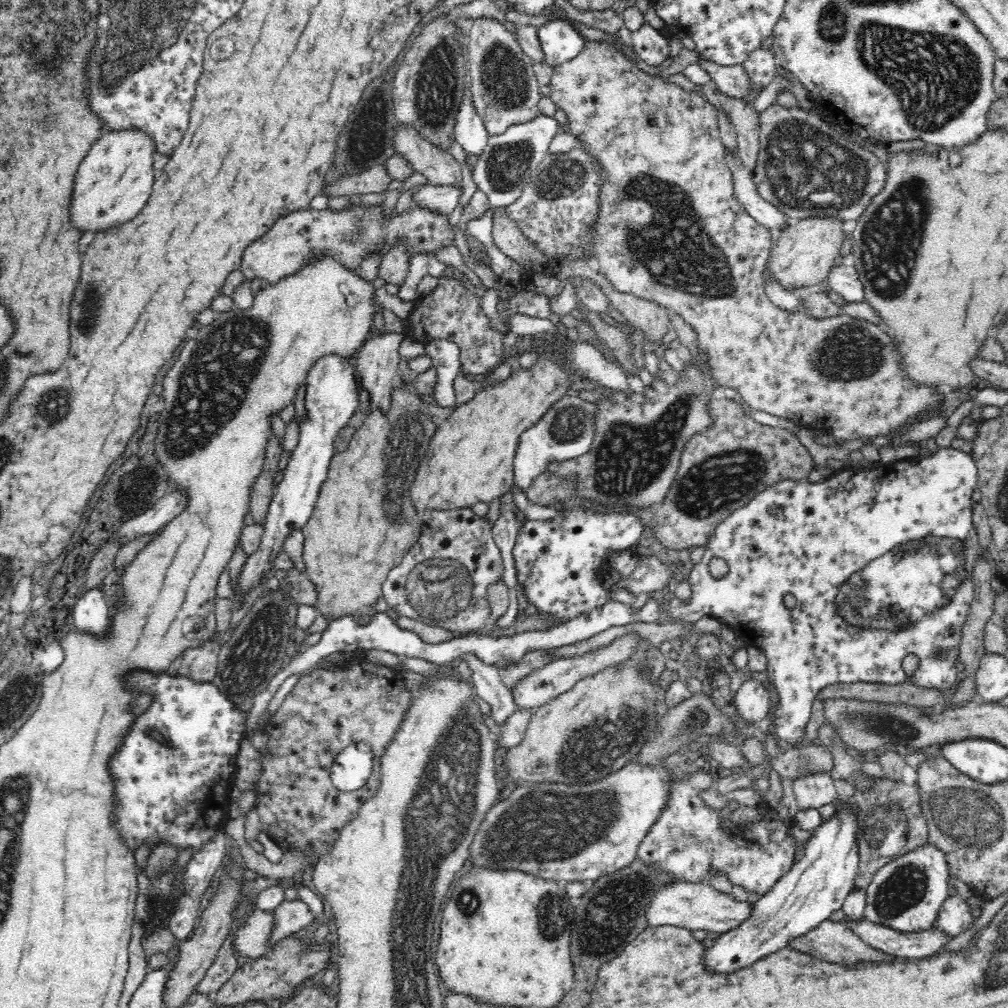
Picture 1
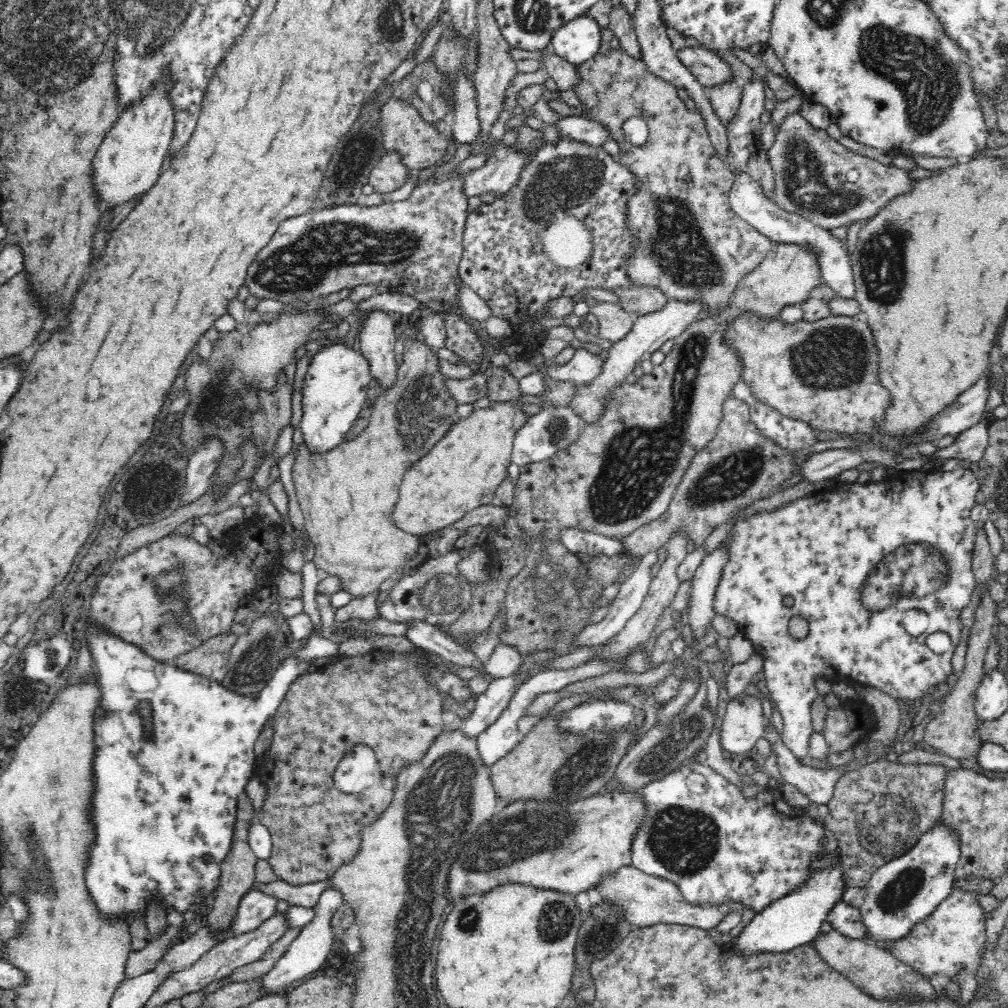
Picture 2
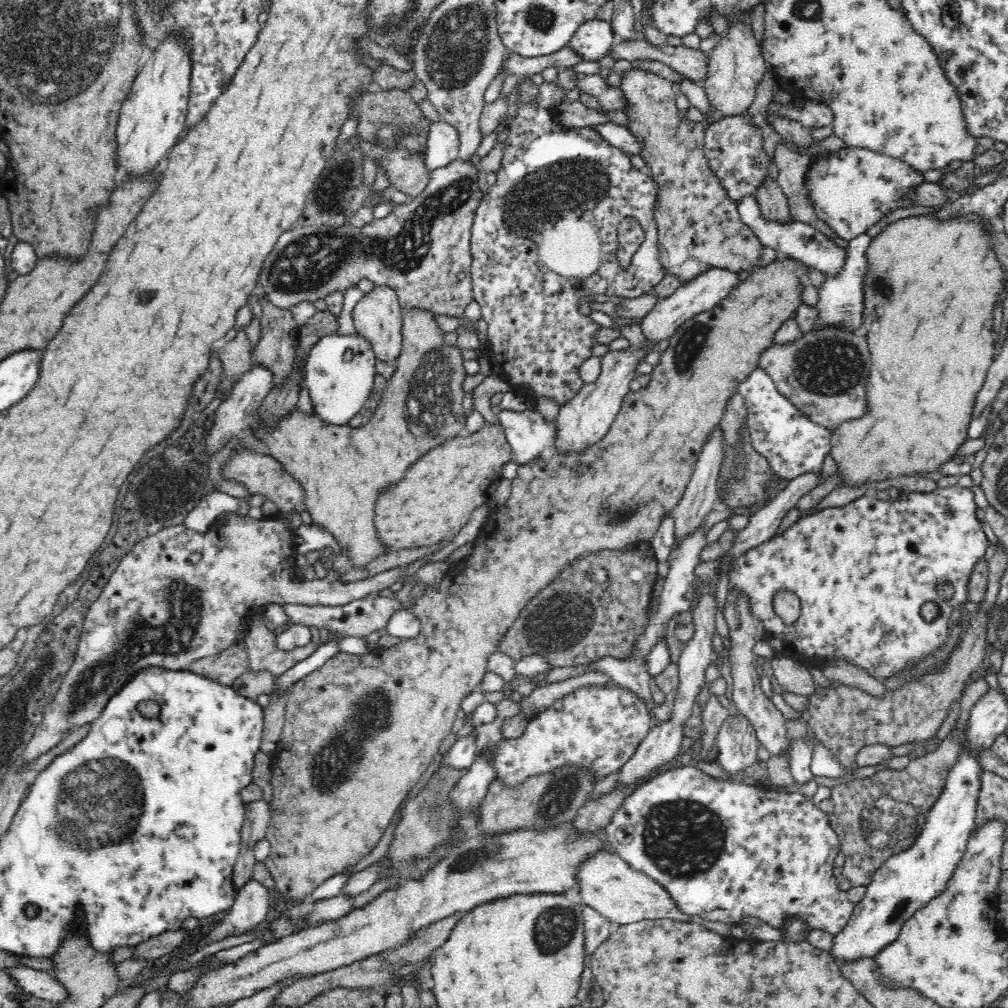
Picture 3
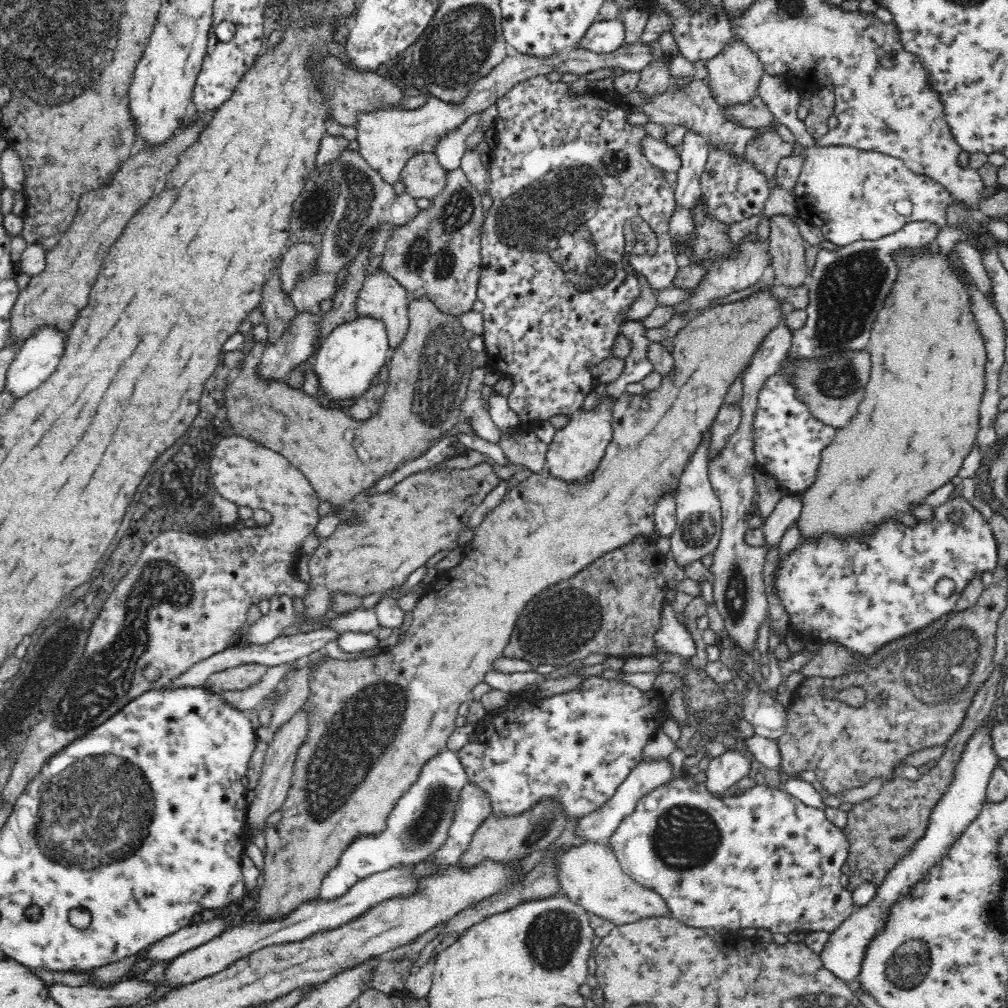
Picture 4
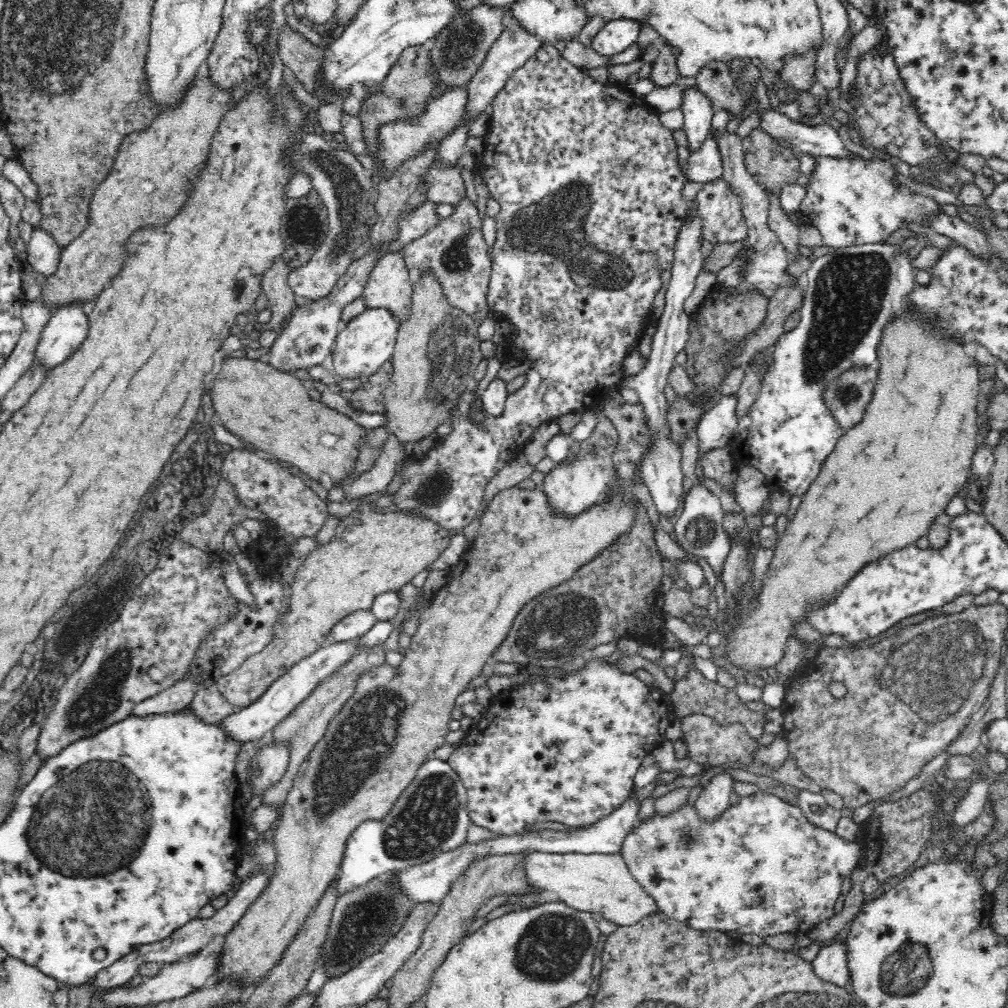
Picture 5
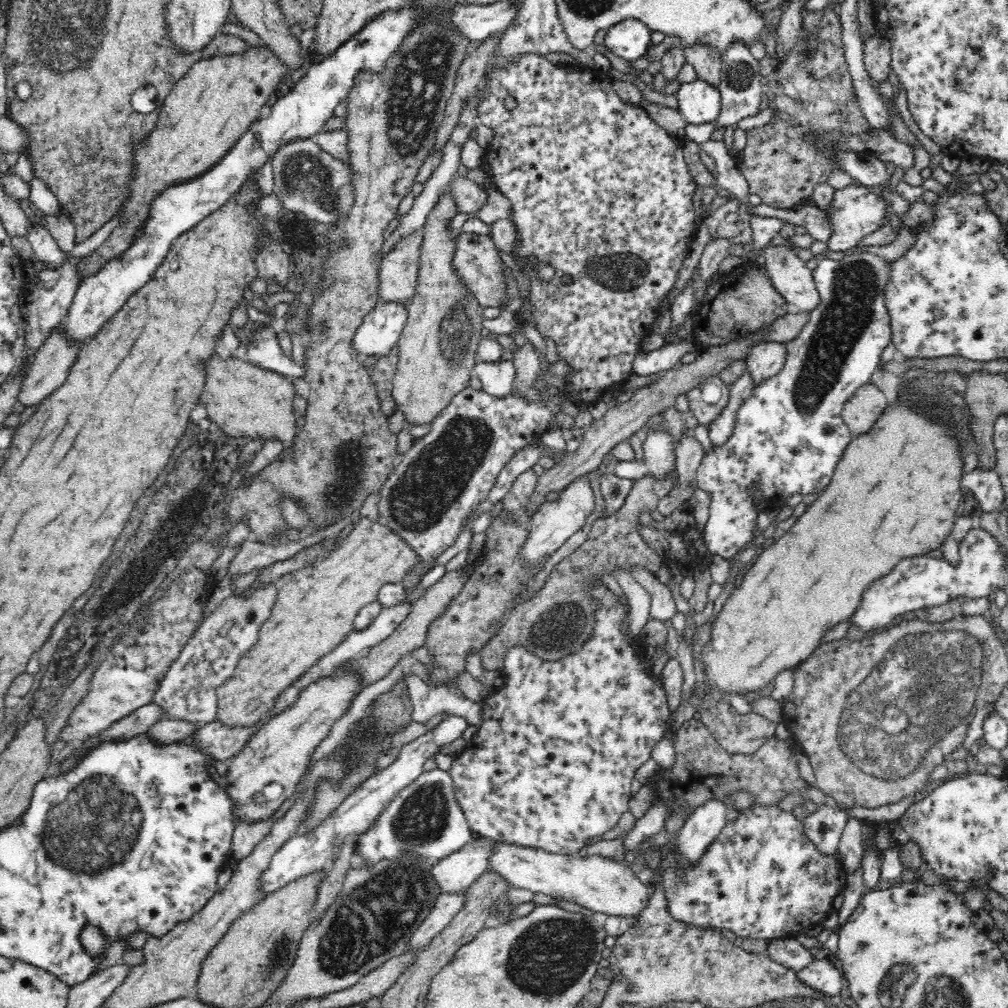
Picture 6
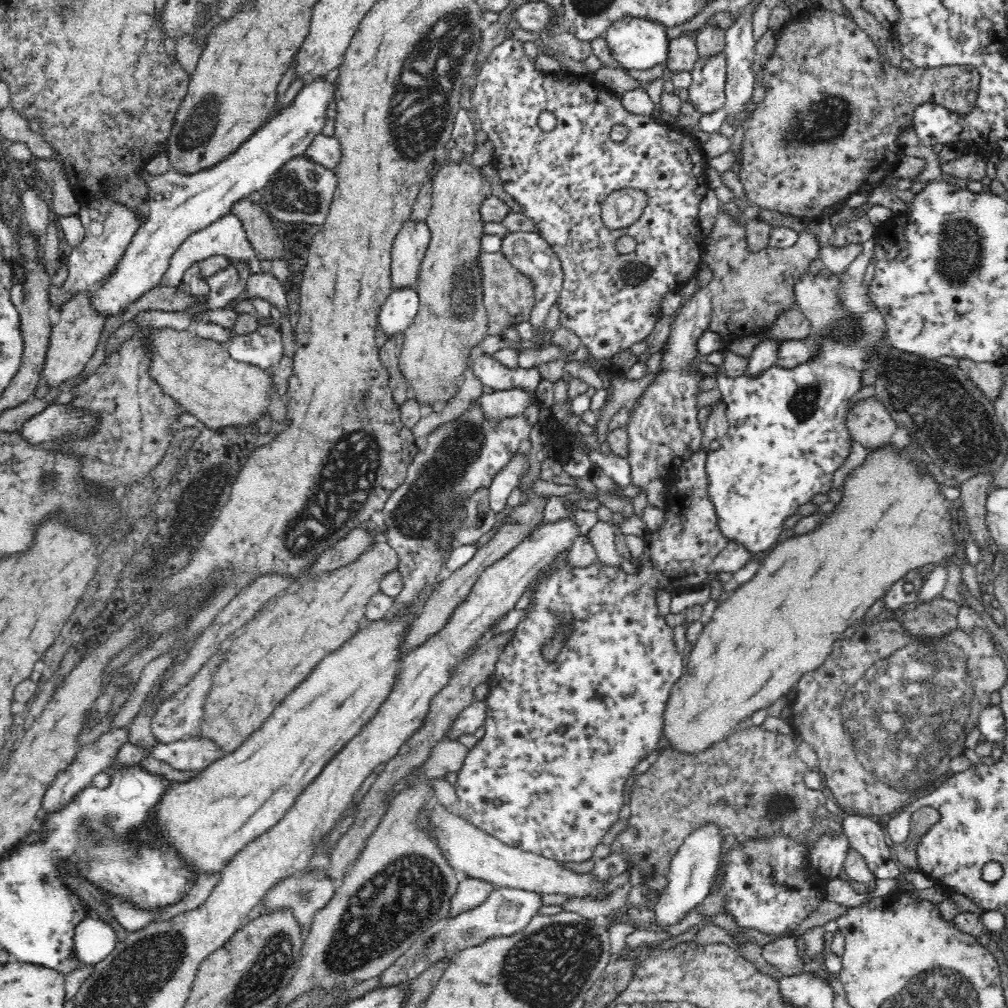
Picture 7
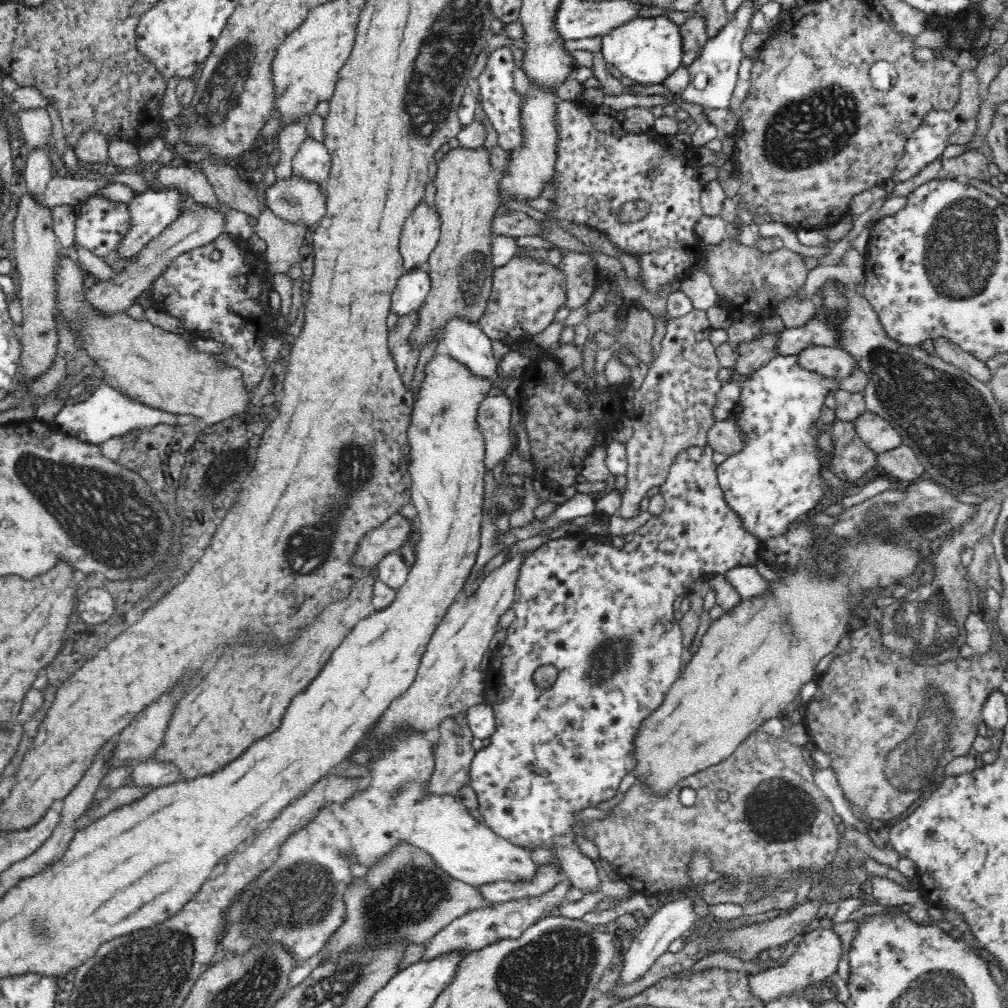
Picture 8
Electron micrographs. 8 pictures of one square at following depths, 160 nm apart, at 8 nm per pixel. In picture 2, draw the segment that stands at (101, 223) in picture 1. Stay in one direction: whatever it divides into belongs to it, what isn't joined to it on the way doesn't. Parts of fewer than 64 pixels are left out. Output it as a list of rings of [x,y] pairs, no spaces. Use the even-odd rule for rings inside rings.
[[[162,80],[154,94],[120,111],[114,126],[102,137],[90,172],[97,207],[104,206],[108,212],[115,212],[126,202],[140,200],[156,184],[173,135],[173,106],[165,94],[170,85],[169,80]]]

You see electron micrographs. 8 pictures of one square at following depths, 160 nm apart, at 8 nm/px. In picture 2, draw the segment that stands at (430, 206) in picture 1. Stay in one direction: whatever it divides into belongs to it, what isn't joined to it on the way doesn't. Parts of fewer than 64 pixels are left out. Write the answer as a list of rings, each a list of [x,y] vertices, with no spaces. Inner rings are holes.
[[[565,116],[550,124],[561,138],[569,138],[576,142],[584,142],[590,146],[602,145],[611,140],[607,130],[601,128],[597,122],[590,122],[587,118]],[[534,139],[522,152],[518,152],[514,144],[508,146],[502,141],[498,142],[480,168],[474,168],[464,174],[462,193],[468,199],[486,193],[494,194],[496,199],[502,199],[516,186],[521,175],[537,158],[538,146],[542,140]]]

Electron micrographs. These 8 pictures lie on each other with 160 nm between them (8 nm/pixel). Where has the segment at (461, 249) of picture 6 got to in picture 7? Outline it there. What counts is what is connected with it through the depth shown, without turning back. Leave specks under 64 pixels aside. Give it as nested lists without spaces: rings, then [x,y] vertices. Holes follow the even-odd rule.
[[[480,251],[475,258],[482,283],[483,304],[488,313],[488,335],[502,335],[502,330],[526,321],[534,305],[534,291],[527,276],[517,271],[501,251]]]

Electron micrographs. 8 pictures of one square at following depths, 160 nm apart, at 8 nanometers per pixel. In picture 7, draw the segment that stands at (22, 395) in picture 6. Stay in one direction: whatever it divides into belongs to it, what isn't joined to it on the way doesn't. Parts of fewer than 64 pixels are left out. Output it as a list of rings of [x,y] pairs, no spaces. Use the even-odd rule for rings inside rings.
[[[81,293],[70,302],[66,302],[58,314],[58,325],[50,329],[48,346],[44,355],[44,362],[39,374],[40,384],[46,388],[60,388],[66,380],[76,378],[90,357],[94,354],[99,342],[99,336],[108,316],[97,316],[89,308],[88,293]]]

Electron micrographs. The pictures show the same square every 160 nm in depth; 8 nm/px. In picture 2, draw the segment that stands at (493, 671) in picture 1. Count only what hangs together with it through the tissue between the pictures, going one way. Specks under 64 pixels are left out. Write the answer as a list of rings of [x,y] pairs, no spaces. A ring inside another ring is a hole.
[[[417,619],[412,621],[411,630],[406,637],[416,645],[416,649],[424,650],[438,655],[444,662],[450,662],[458,667],[472,668],[480,674],[486,674],[484,662],[478,660],[477,655],[471,648],[465,648],[463,644],[454,642],[439,627],[431,623],[420,622]]]

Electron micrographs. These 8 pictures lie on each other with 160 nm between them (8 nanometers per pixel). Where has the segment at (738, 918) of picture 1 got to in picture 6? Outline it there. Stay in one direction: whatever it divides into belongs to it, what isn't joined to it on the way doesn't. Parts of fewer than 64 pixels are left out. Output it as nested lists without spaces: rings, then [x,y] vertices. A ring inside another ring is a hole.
[[[498,841],[488,864],[488,868],[490,867],[504,875],[514,887],[530,890],[534,894],[542,892],[552,898],[579,904],[594,913],[623,916],[628,920],[631,918],[636,920],[641,916],[648,906],[653,890],[653,887],[644,885],[636,877],[624,860],[619,861],[600,854],[581,856],[578,853],[574,855],[554,853],[526,846],[511,846],[510,843]]]

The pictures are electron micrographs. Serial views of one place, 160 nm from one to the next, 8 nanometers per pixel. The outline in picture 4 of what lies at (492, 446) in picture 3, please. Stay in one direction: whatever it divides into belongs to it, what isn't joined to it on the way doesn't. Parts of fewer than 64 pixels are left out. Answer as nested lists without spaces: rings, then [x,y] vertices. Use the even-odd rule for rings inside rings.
[[[446,459],[440,466],[432,465],[405,476],[388,490],[367,492],[348,506],[348,509],[360,513],[362,522],[352,525],[340,523],[330,538],[321,541],[307,562],[310,594],[304,600],[302,613],[304,624],[313,626],[331,614],[328,601],[332,591],[342,590],[364,596],[374,593],[384,594],[386,590],[402,585],[411,572],[426,565],[430,558],[456,545],[459,534],[467,526],[472,512],[482,503],[486,495],[500,484],[501,479],[496,468],[488,460],[472,468],[444,468],[444,466]]]

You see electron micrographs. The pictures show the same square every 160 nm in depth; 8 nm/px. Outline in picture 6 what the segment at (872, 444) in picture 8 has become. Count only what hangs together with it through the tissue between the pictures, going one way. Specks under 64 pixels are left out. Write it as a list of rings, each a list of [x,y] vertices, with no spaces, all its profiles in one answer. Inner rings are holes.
[[[874,382],[864,383],[859,386],[843,404],[841,417],[854,434],[860,434],[872,426],[876,420],[876,414],[884,408],[886,396]],[[874,412],[874,414],[872,414]]]

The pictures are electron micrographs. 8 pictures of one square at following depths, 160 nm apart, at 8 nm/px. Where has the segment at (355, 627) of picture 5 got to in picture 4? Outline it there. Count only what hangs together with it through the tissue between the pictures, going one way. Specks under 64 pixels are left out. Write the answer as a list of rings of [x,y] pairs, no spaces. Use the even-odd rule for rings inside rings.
[[[322,628],[321,630],[314,630],[313,632],[306,632],[306,634],[292,634],[292,635],[280,635],[278,638],[274,638],[272,642],[266,644],[248,644],[248,646],[234,645],[229,647],[223,652],[214,654],[210,658],[206,658],[204,661],[198,662],[195,666],[192,666],[188,673],[180,675],[178,678],[172,680],[166,687],[181,687],[182,685],[206,685],[206,680],[213,672],[220,672],[220,670],[227,670],[236,666],[243,666],[244,664],[250,665],[263,665],[278,666],[278,664],[299,662],[312,654],[314,650],[325,649],[325,645],[330,641],[336,641],[340,638],[342,633],[332,633],[328,629]]]

